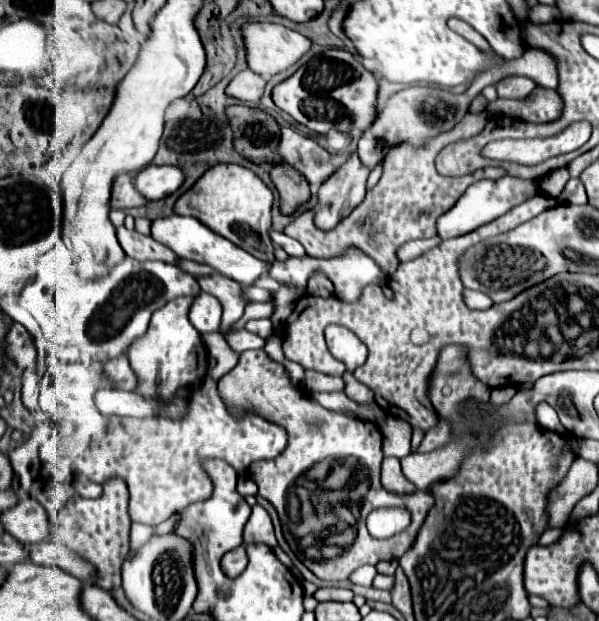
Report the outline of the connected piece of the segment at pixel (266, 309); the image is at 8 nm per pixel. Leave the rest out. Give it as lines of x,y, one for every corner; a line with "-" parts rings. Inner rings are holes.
265,302
265,304
247,304
243,318
233,326
233,330
243,328
245,322
251,320
251,318
271,318
271,314
273,314
273,304
271,302

